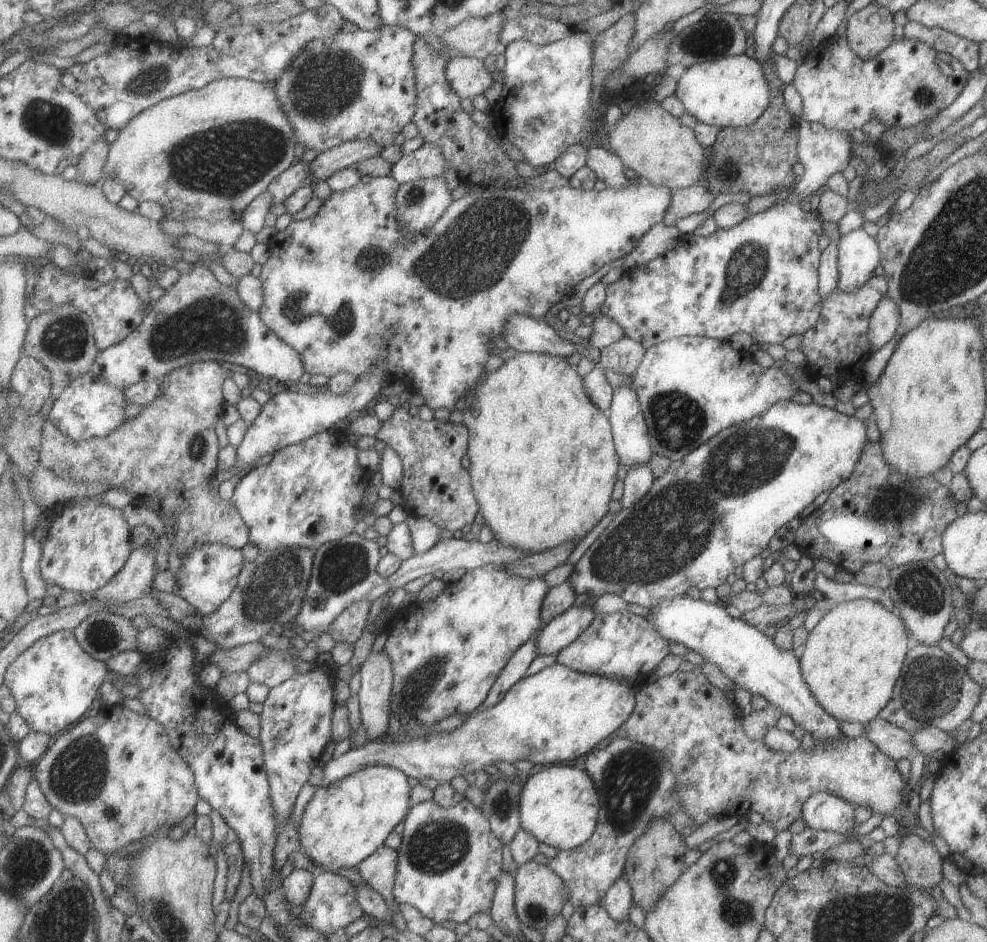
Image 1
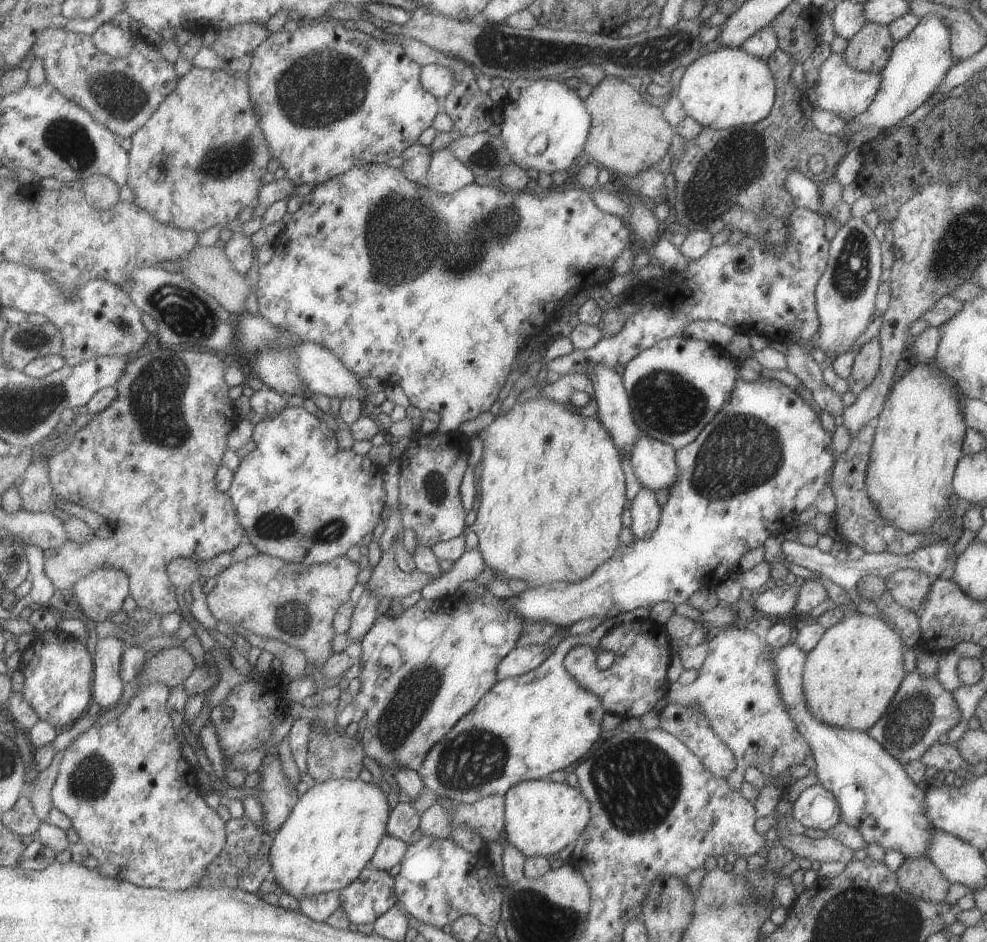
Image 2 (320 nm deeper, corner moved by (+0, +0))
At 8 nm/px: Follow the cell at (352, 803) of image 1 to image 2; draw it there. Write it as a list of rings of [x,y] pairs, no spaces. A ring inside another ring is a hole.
[[[335,779],[324,783],[316,783],[301,796],[287,822],[274,835],[274,843],[270,852],[273,879],[278,885],[278,892],[285,892],[300,901],[329,891],[346,889],[369,864],[375,856],[383,837],[388,834],[387,822],[391,814],[389,798],[381,790],[377,782],[363,782]]]

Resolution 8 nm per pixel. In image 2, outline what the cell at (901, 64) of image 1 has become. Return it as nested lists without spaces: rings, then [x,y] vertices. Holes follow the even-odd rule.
[[[830,53],[824,61],[817,63],[817,70],[817,81],[813,84],[816,96],[814,108],[832,112],[846,122],[867,110],[881,80],[880,72],[862,73],[853,70],[845,62],[844,56],[837,53]]]

